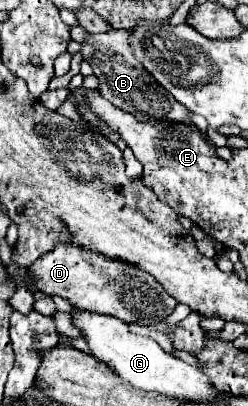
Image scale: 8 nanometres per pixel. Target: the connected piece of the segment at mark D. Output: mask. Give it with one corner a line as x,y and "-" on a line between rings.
58,242
52,252
40,256
32,266
28,266
28,276
42,292
50,296
56,294
68,298
82,310
110,314
124,320
126,324
154,326
170,316
176,306
176,300
168,296
166,290
138,266
116,262
116,258
108,260
108,256
100,252
84,250
82,246
68,246
64,242

